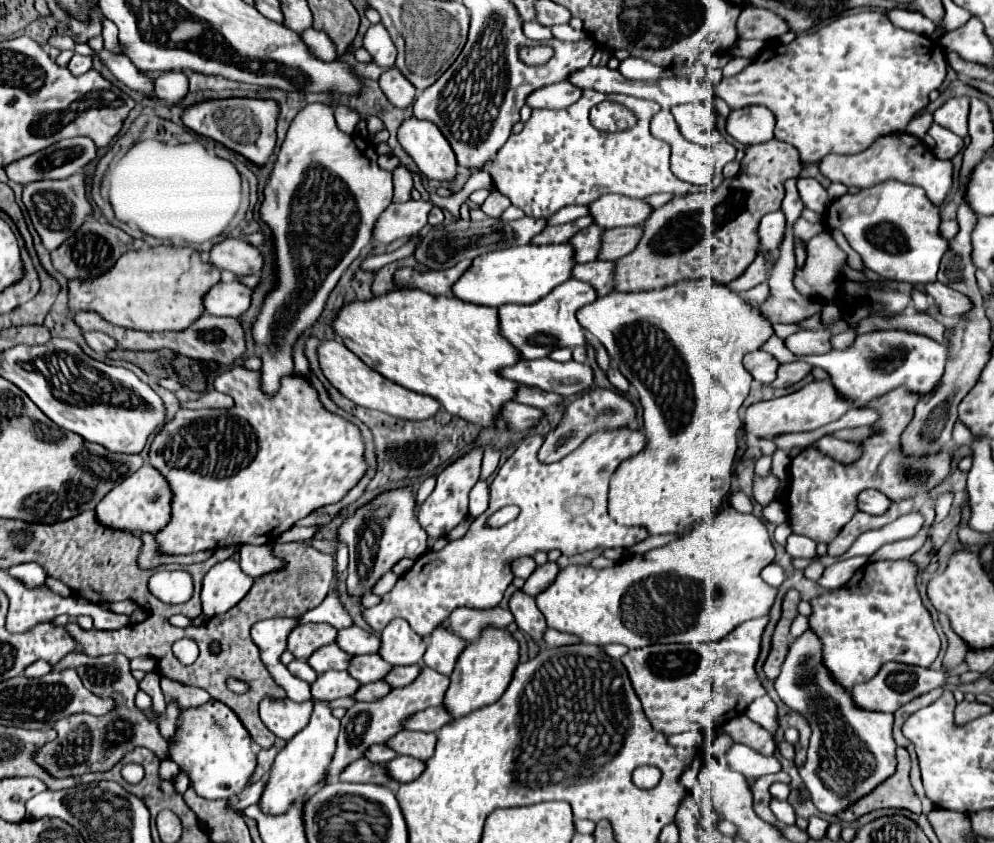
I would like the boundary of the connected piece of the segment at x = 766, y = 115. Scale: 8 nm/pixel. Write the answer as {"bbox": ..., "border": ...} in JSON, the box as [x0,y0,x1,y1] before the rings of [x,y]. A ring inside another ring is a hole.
{"bbox":[726,106,774,146],"border":[[[764,106],[732,110],[726,120],[726,132],[746,146],[768,142],[774,138],[774,114]]]}

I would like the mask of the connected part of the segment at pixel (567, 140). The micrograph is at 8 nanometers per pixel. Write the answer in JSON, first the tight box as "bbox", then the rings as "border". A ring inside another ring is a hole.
{"bbox":[488,90,712,218],"border":[[[584,90],[582,98],[564,110],[532,110],[530,120],[524,124],[524,130],[520,134],[512,134],[508,138],[508,142],[496,154],[494,162],[490,164],[488,172],[492,176],[492,184],[514,206],[522,208],[526,212],[526,216],[536,214],[530,218],[548,218],[556,210],[570,206],[570,204],[584,204],[586,206],[604,194],[622,194],[622,196],[630,196],[630,198],[644,198],[644,196],[656,194],[656,192],[670,192],[670,194],[684,196],[690,192],[710,190],[712,186],[694,186],[694,184],[688,184],[684,180],[678,180],[672,174],[672,170],[670,170],[670,146],[650,134],[650,120],[658,110],[660,110],[660,104],[652,102],[652,100],[642,100],[642,98],[624,96],[624,94],[602,94],[596,90]],[[604,100],[620,102],[622,106],[634,110],[634,116],[638,118],[636,126],[632,126],[624,132],[614,132],[614,134],[596,130],[588,120],[588,110],[594,104],[604,102]]]}

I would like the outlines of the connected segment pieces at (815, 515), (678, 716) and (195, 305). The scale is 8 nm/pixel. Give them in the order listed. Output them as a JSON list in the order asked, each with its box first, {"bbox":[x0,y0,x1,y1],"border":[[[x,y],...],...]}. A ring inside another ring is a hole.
[{"bbox":[786,390,952,542],"border":[[[890,390],[886,398],[870,402],[868,410],[878,412],[878,420],[870,426],[870,438],[862,440],[862,458],[842,466],[818,450],[802,450],[798,458],[790,462],[790,486],[786,488],[786,508],[794,534],[812,538],[814,542],[832,542],[844,524],[858,512],[856,496],[866,488],[876,488],[890,500],[914,498],[930,494],[938,484],[942,484],[952,472],[952,452],[940,450],[938,454],[902,454],[898,438],[902,430],[910,424],[918,396],[908,390]]]},{"bbox":[622,618,768,736],"border":[[[756,618],[740,624],[720,642],[710,644],[652,644],[628,650],[622,656],[632,686],[644,706],[654,730],[670,736],[676,732],[700,732],[712,728],[714,720],[732,720],[744,714],[748,704],[766,696],[754,664],[760,652],[760,636],[768,618]],[[728,706],[728,710],[726,710]]]},{"bbox":[68,246,220,330],"border":[[[154,246],[126,252],[106,274],[88,280],[68,280],[68,308],[96,312],[106,322],[128,330],[184,330],[202,314],[202,296],[220,280],[218,268],[202,262],[192,248]]]}]

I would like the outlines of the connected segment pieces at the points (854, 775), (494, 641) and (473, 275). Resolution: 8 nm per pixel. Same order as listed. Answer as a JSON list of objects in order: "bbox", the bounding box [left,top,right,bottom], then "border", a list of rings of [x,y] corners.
[{"bbox":[776,628,896,814],"border":[[[808,628],[792,640],[782,672],[776,680],[780,700],[806,718],[812,728],[806,764],[798,770],[814,806],[820,812],[836,814],[858,798],[874,790],[896,770],[896,742],[892,740],[894,716],[886,712],[862,710],[854,704],[850,692],[838,686],[822,662],[822,646],[814,630]]]},{"bbox":[442,628,518,718],"border":[[[486,628],[480,634],[480,640],[476,644],[468,644],[466,650],[460,654],[456,668],[450,674],[450,686],[446,690],[442,706],[450,708],[452,718],[460,718],[482,706],[496,702],[510,684],[516,664],[518,664],[518,642],[508,632],[502,632],[498,628]]]},{"bbox":[452,244,574,306],"border":[[[570,244],[550,246],[512,246],[510,250],[494,250],[490,254],[472,260],[470,270],[458,278],[452,286],[452,294],[464,302],[480,306],[502,306],[502,304],[532,304],[552,292],[558,284],[570,278],[574,266],[574,252]]]}]

